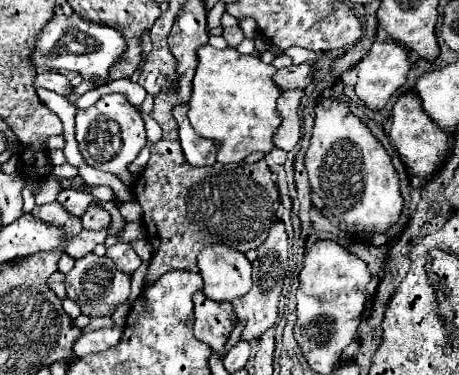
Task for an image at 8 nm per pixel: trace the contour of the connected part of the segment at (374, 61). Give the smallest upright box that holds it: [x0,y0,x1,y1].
[355,38,411,110]

